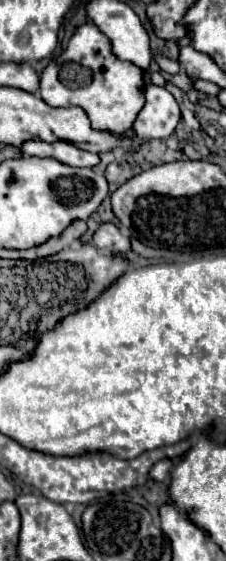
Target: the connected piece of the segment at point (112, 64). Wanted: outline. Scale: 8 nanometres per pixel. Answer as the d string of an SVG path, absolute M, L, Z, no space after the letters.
M83 23L75 29L67 49L57 57L59 83L41 83L39 95L51 107L79 105L91 119L93 129L125 133L131 129L137 113L145 105L143 69L129 61L121 61L111 53L111 41L93 25Z

